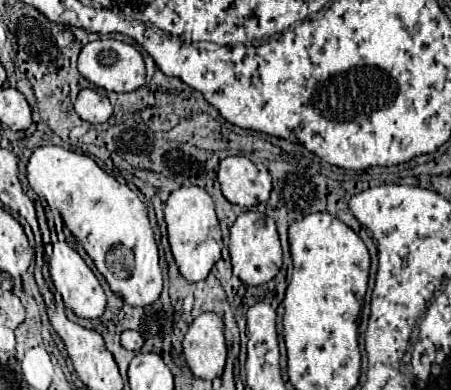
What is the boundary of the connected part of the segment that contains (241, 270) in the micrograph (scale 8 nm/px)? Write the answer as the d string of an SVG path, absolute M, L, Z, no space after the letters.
M246 211L238 215L230 227L230 259L234 275L246 285L262 285L274 279L282 267L282 247L276 231L276 223L262 213Z

